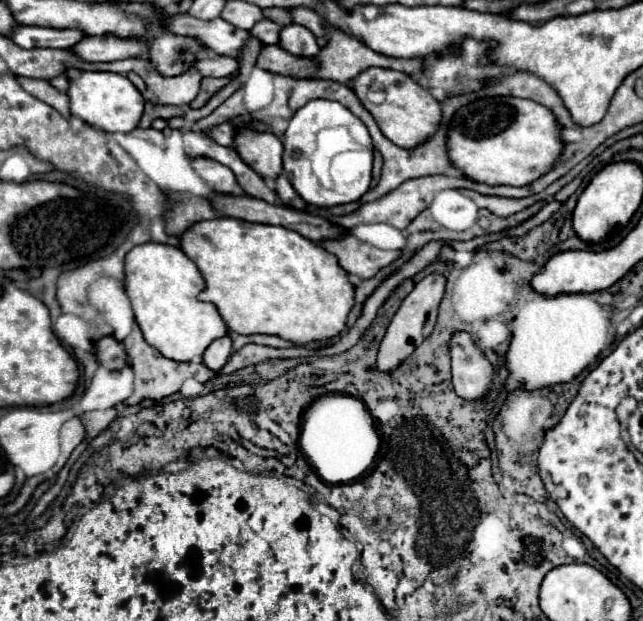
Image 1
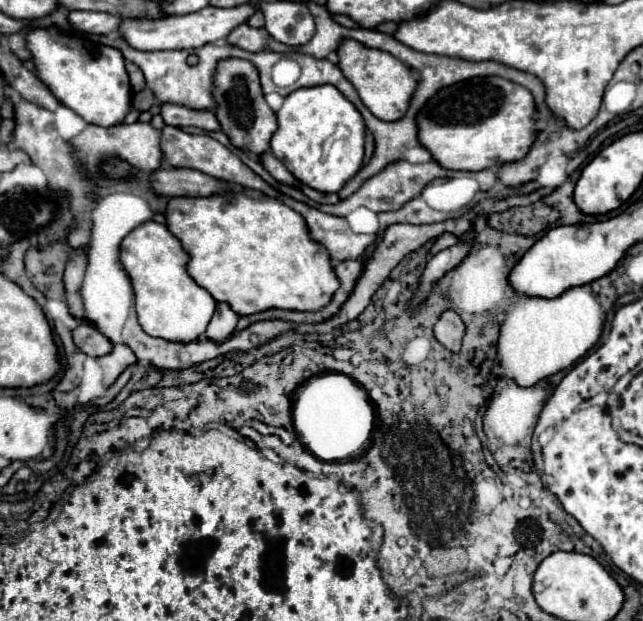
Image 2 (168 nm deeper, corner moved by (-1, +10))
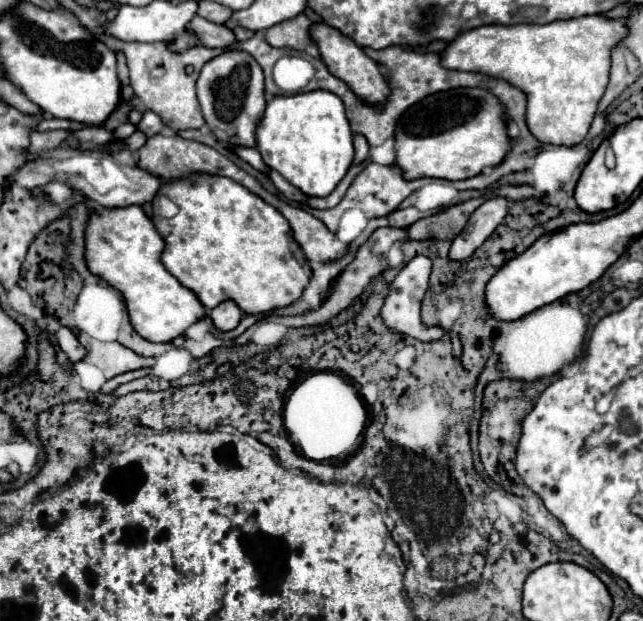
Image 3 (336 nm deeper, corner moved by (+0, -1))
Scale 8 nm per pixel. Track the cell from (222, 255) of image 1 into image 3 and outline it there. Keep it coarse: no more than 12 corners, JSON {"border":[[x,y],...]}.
{"border":[[231,178],[163,182],[161,262],[205,310],[283,308],[311,276],[281,212]]}

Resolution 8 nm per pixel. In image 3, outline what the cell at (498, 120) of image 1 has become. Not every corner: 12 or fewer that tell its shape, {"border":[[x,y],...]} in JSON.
{"border":[[437,92],[395,126],[405,180],[465,180],[511,148],[499,100]]}

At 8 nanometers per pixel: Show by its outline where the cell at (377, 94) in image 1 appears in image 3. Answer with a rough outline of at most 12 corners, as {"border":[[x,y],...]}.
{"border":[[309,28],[321,60],[361,100],[381,104],[387,80],[349,36]]}

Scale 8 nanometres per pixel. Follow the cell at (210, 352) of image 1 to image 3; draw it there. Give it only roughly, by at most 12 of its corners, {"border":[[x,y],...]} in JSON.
{"border":[[225,300],[211,310],[217,330],[233,330],[243,312]]}

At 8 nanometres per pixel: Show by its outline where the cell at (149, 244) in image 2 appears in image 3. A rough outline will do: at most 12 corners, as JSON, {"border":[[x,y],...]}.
{"border":[[137,204],[93,210],[89,272],[125,296],[139,336],[171,342],[205,316],[161,264]]}

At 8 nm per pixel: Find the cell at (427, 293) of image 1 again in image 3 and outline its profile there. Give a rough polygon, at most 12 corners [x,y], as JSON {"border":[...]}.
{"border":[[507,198],[485,200],[451,244],[467,260],[503,224]]}

